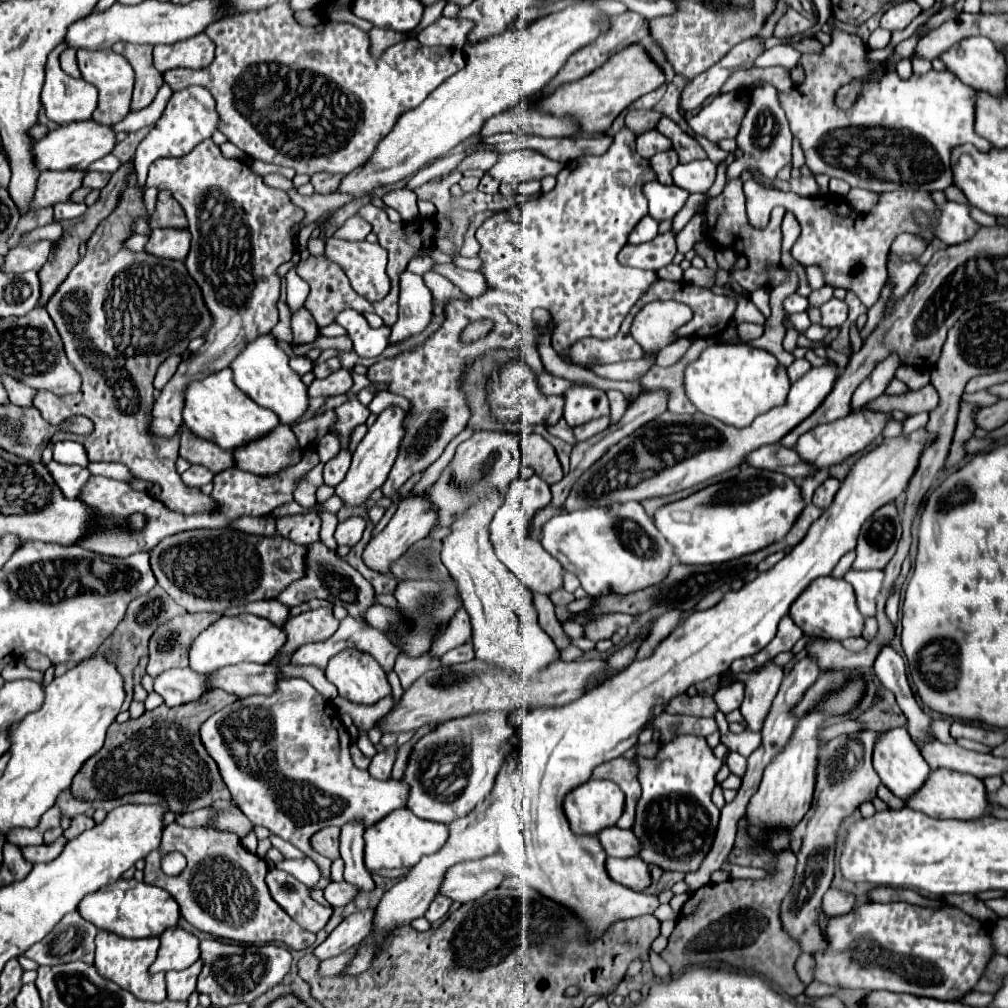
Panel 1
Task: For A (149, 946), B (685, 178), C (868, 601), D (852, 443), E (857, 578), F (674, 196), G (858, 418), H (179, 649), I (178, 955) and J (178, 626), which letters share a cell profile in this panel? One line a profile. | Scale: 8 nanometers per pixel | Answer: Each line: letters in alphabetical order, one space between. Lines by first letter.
A
B
C E
D G
F
H J
I

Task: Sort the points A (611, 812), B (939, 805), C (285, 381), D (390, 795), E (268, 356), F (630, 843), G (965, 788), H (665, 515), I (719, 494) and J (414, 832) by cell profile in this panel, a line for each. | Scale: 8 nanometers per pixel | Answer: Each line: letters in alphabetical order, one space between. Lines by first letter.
A
B G
C E
D
F
H I
J

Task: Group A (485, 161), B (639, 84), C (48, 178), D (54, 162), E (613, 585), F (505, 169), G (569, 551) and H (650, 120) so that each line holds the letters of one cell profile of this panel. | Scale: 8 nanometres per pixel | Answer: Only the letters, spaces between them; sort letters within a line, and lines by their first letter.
A
B
C
D
E G
F
H

